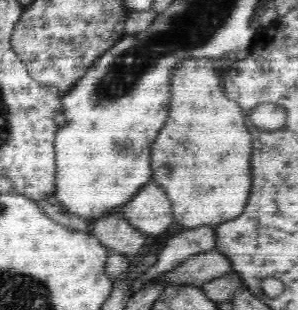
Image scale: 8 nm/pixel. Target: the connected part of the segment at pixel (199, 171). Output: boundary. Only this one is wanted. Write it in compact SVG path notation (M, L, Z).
M192 58L178 65L174 77L171 78L170 115L151 147L151 181L168 195L175 221L189 230L203 225L221 224L238 217L246 207L250 195L252 134L244 125L242 109L224 95L218 73L212 63L214 61L210 59Z

